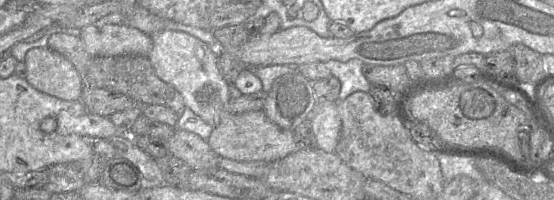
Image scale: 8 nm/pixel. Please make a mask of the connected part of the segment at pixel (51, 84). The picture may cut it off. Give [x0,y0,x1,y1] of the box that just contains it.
[25,47,82,100]

